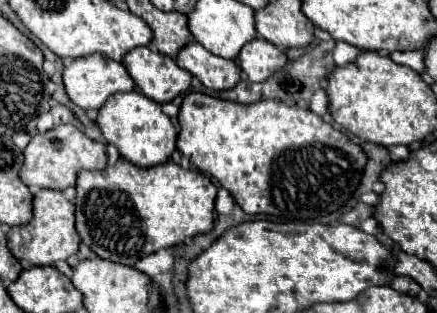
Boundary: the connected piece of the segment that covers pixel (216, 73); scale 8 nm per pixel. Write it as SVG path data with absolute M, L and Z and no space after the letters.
M197 41L187 43L179 53L177 53L177 65L197 77L207 89L223 91L231 89L239 81L239 65L233 59L223 59L217 57L209 51L203 49Z

